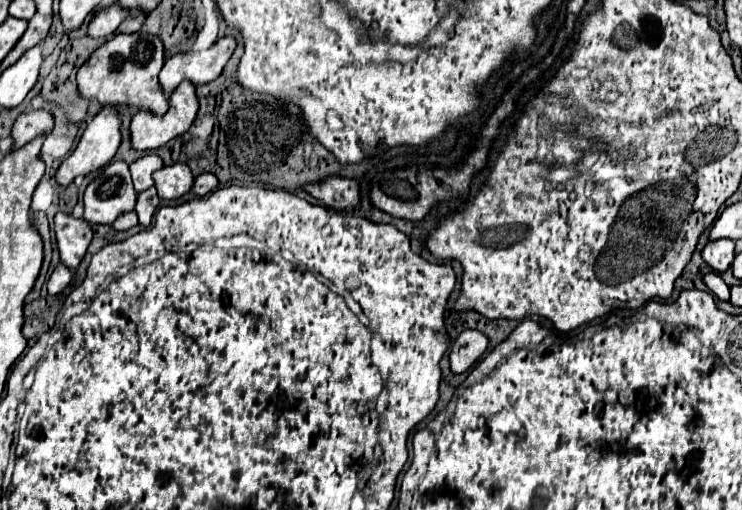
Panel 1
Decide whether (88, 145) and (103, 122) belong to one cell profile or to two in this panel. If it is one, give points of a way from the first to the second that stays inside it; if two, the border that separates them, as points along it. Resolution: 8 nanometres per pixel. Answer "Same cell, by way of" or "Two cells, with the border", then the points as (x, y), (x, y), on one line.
Same cell, by way of (98, 136)

